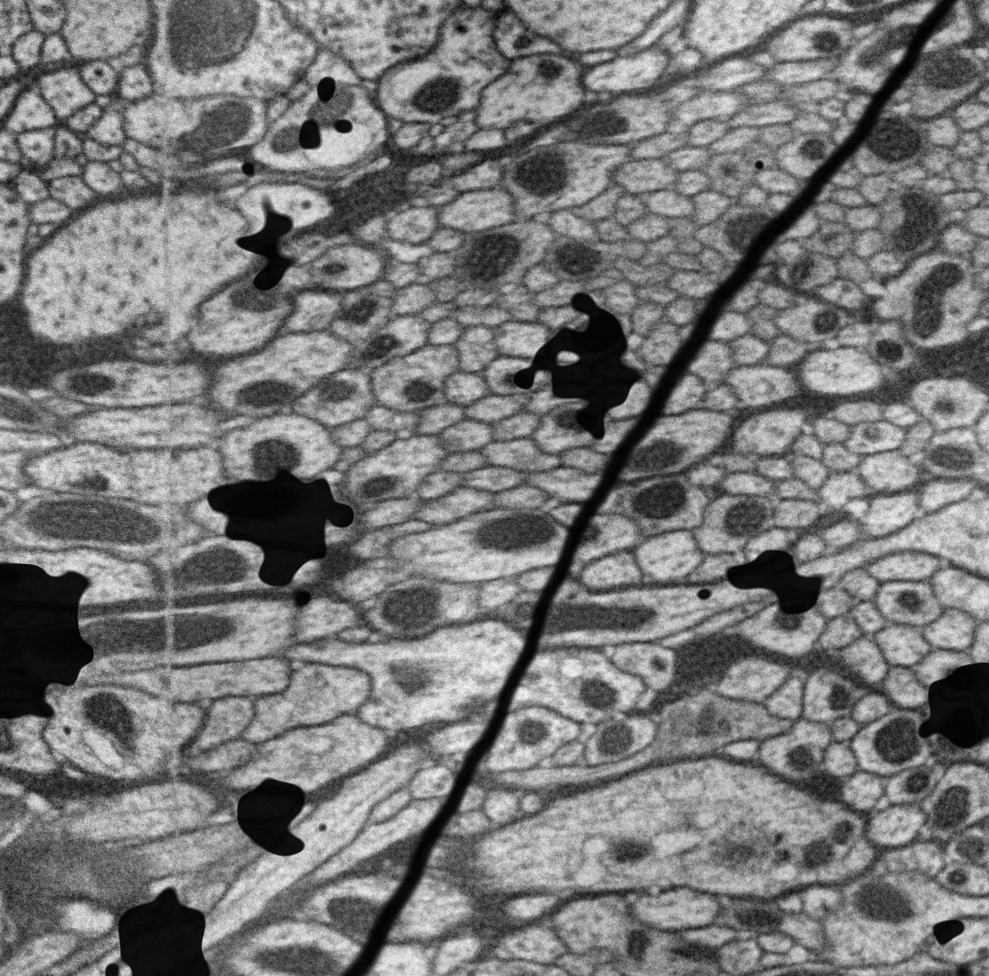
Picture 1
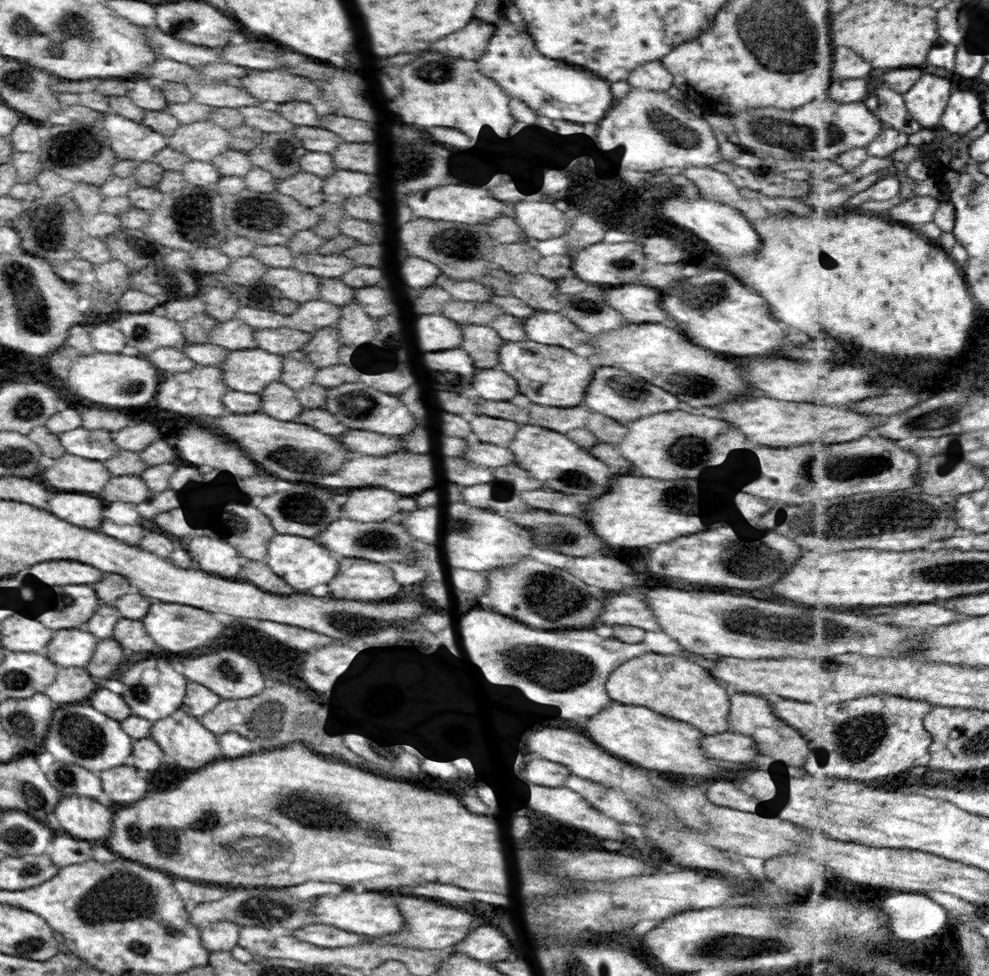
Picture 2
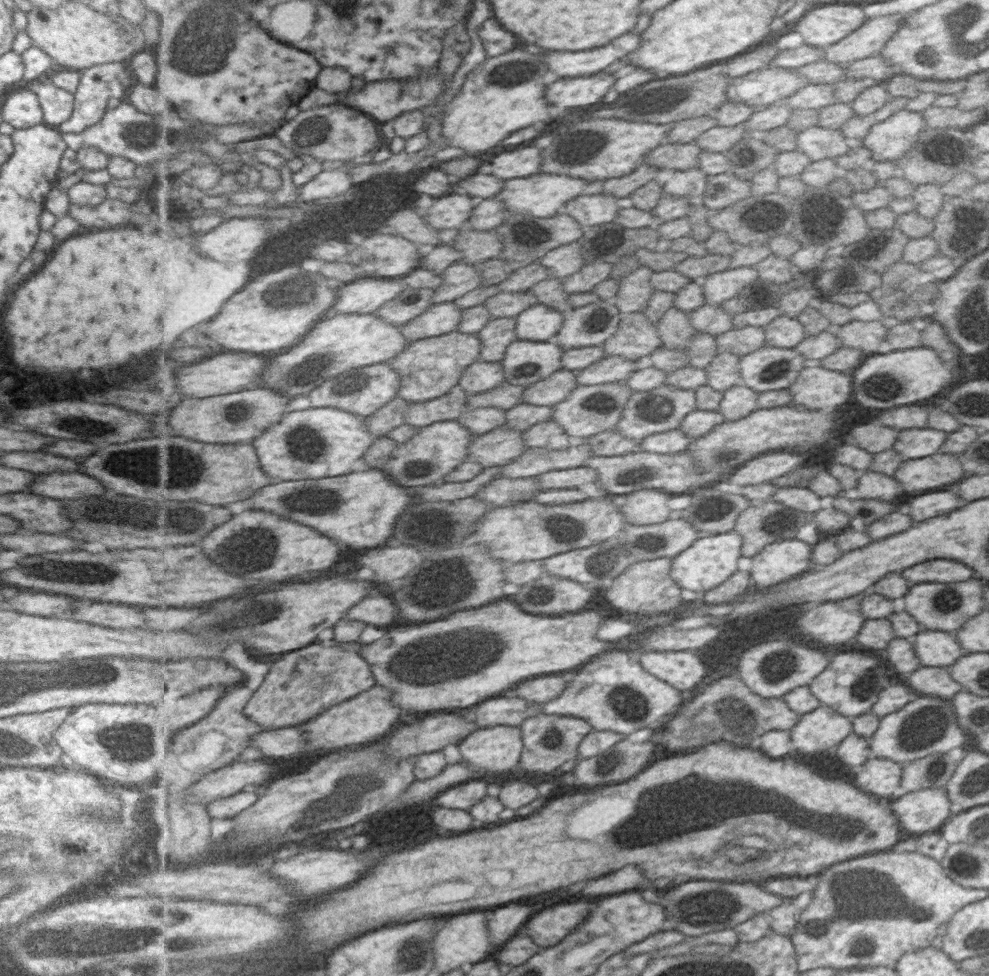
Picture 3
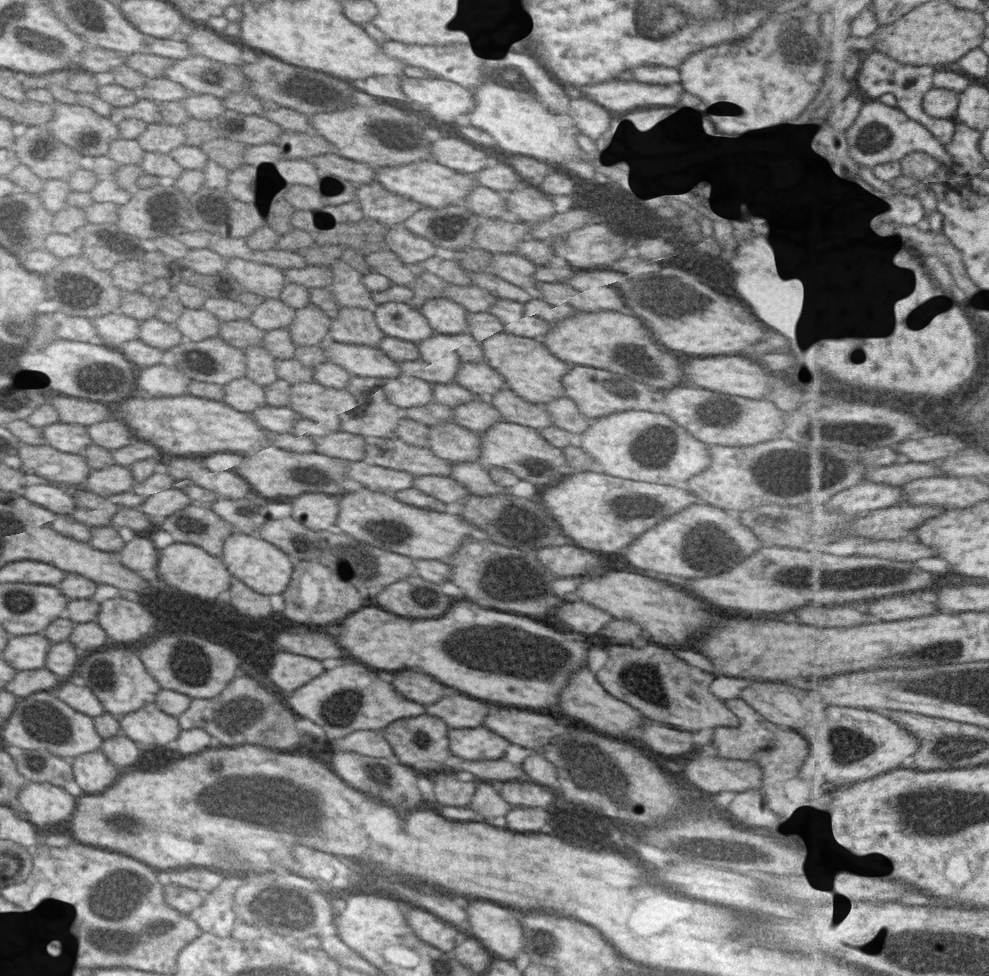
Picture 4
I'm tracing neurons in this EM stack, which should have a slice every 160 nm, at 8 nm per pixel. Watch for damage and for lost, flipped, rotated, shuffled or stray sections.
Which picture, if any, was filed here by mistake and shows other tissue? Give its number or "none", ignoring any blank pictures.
none

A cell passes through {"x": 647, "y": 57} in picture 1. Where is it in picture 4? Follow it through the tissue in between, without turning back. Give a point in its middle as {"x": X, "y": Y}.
{"x": 444, "y": 100}

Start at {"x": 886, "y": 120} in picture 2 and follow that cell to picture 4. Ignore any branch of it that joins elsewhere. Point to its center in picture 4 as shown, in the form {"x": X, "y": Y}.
{"x": 880, "y": 74}

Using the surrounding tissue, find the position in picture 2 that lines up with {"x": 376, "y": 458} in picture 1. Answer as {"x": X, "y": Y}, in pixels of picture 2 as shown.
{"x": 602, "y": 456}

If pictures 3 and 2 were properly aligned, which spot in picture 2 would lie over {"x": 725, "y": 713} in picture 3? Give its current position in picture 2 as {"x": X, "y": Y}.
{"x": 273, "y": 711}

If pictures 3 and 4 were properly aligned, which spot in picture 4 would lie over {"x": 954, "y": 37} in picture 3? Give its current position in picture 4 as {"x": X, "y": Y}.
{"x": 45, "y": 33}

